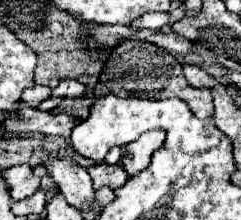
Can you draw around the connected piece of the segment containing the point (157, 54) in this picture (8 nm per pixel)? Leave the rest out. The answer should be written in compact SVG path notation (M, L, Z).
M126 40L118 48L114 48L110 60L106 62L106 68L102 70L100 84L118 98L170 98L178 96L190 104L190 110L198 118L210 118L214 114L212 94L208 88L192 88L184 74L182 66L176 62L172 54L168 54L164 48L158 48L154 44Z

